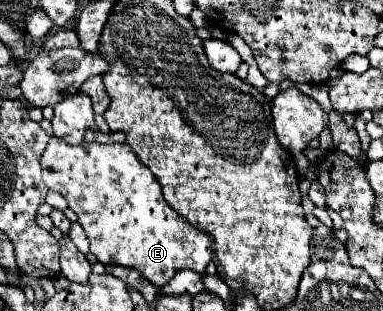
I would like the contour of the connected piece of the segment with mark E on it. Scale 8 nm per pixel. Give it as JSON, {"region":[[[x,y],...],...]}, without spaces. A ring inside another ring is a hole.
{"region":[[[51,137],[47,149],[41,155],[43,167],[43,181],[51,191],[61,193],[69,207],[77,213],[77,221],[83,225],[89,241],[91,253],[103,265],[125,265],[139,271],[145,279],[153,285],[165,285],[173,273],[181,269],[191,269],[195,273],[205,275],[205,269],[213,257],[213,245],[207,233],[195,229],[181,217],[163,197],[161,185],[155,181],[155,175],[137,159],[127,143],[81,143],[81,145],[67,145],[57,137]]]}

